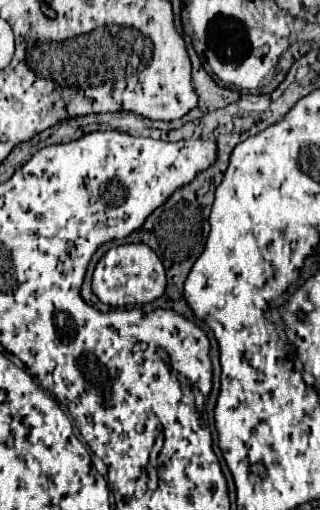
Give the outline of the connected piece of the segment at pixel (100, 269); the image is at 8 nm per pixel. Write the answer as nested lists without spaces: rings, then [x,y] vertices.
[[[131,243],[109,249],[97,263],[93,273],[93,293],[99,301],[123,307],[123,305],[145,305],[159,299],[165,291],[165,269],[159,257],[143,243]]]

